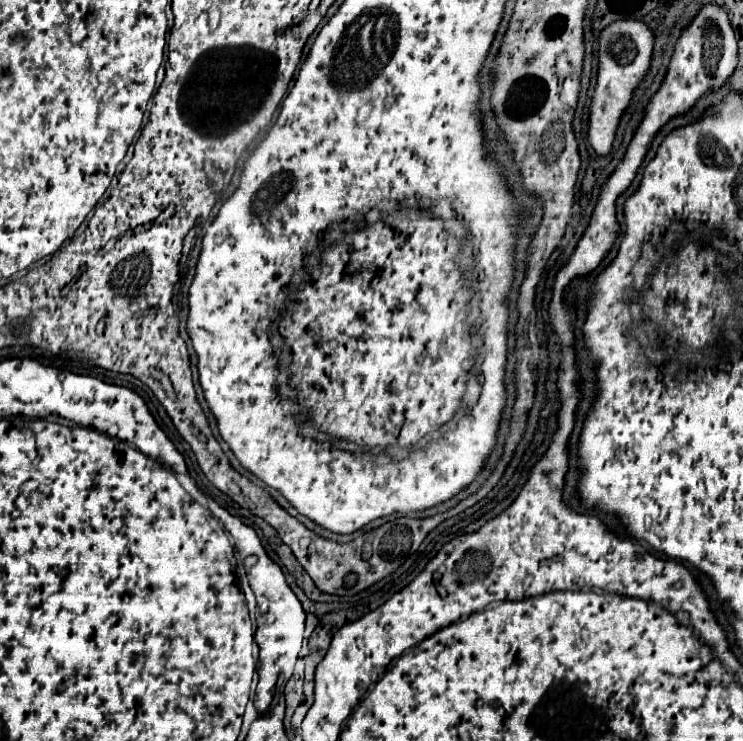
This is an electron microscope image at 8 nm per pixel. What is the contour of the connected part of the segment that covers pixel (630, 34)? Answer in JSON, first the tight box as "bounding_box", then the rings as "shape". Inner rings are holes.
{"bounding_box":[589,20,653,154],"shape":[[[617,20],[599,34],[599,70],[597,84],[591,98],[589,110],[589,142],[597,154],[607,154],[611,150],[611,142],[615,136],[617,122],[621,112],[627,108],[631,100],[631,92],[645,76],[653,52],[653,34],[639,20]]]}

